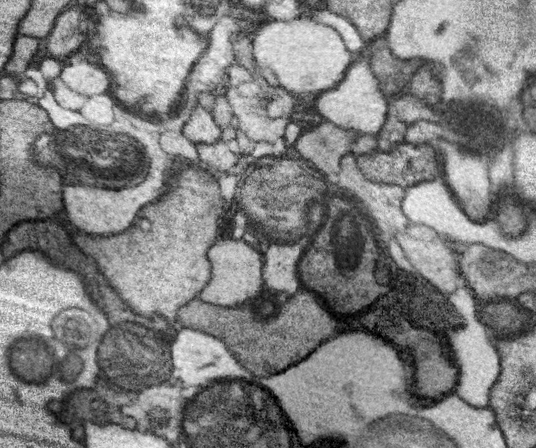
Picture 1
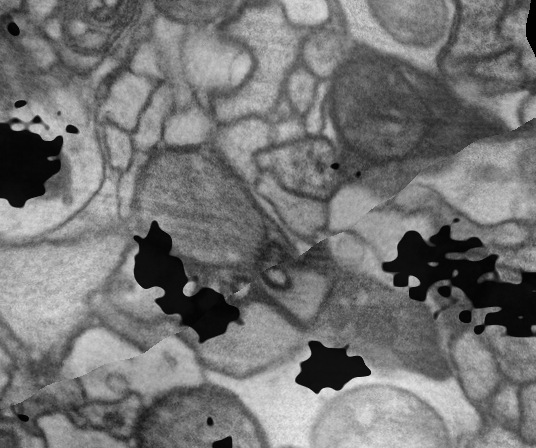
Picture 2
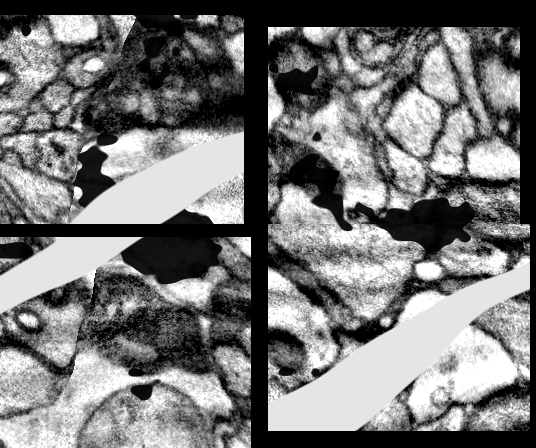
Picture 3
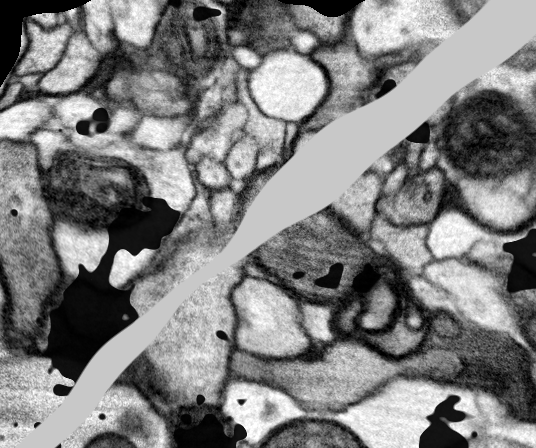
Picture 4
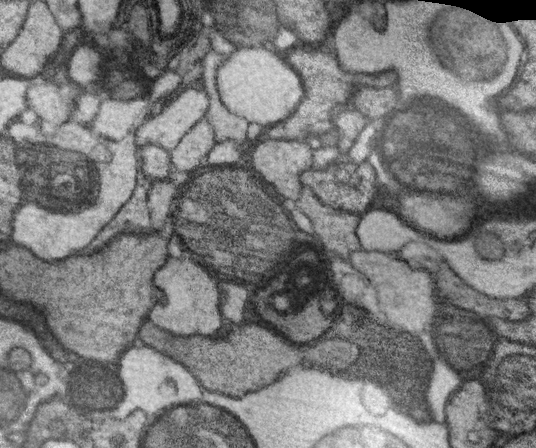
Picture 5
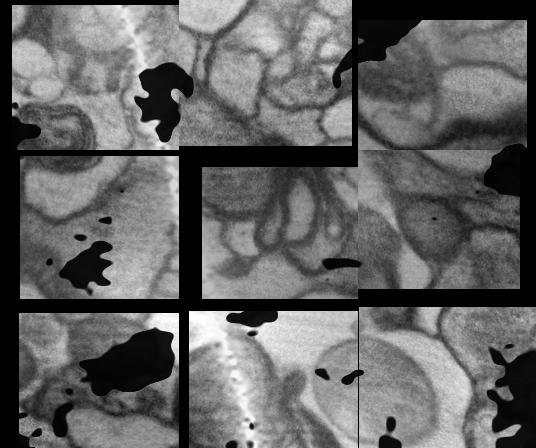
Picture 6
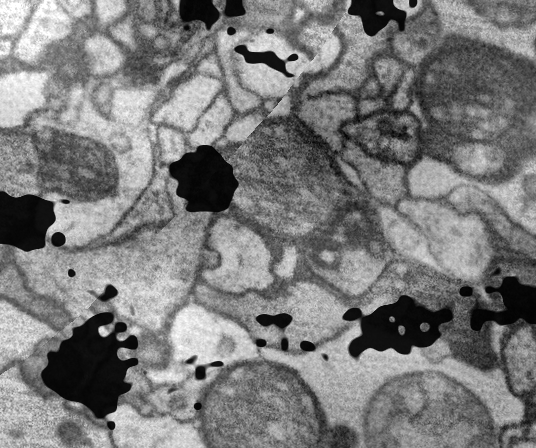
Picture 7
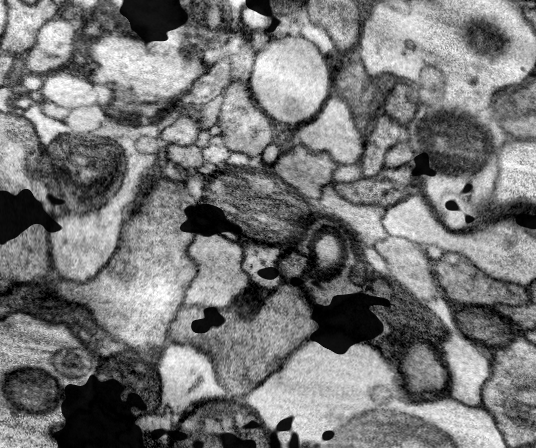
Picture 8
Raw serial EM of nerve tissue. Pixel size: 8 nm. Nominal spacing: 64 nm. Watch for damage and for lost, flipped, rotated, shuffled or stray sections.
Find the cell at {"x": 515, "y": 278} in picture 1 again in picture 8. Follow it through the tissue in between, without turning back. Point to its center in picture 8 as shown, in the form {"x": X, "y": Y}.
{"x": 463, "y": 284}

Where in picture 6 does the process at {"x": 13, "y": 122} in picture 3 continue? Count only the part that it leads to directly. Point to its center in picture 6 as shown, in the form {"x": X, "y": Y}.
{"x": 239, "y": 78}

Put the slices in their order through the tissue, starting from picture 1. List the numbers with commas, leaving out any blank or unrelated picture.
1, 8, 6, 4, 5, 7, 2, 3

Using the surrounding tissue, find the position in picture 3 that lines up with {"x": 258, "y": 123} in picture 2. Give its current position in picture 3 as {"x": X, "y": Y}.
{"x": 7, "y": 117}

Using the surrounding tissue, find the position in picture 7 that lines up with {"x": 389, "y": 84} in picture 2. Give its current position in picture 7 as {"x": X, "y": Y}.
{"x": 482, "y": 69}

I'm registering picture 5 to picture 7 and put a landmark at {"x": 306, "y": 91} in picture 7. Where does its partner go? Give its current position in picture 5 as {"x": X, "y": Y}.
{"x": 265, "y": 137}

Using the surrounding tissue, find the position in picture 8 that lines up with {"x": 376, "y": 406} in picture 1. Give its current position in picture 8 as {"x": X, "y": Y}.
{"x": 355, "y": 406}

